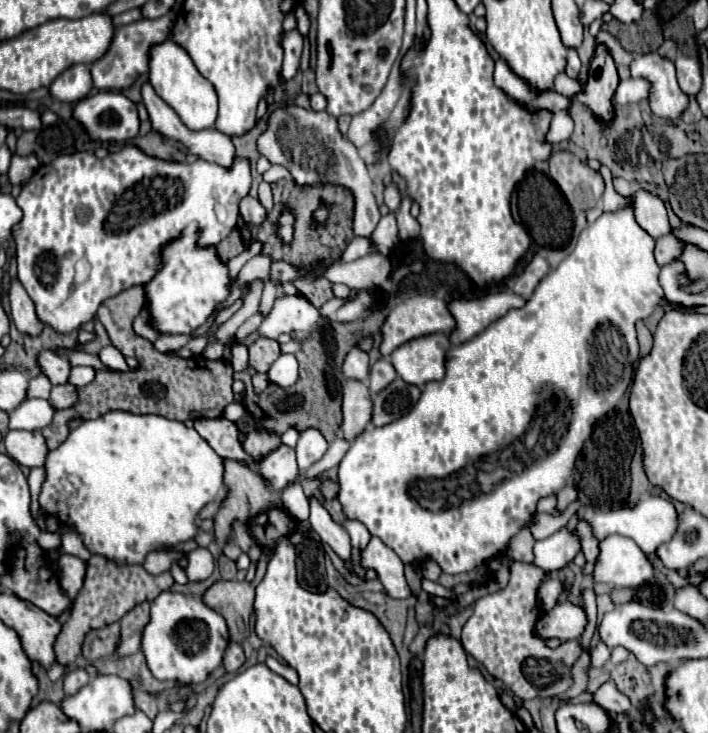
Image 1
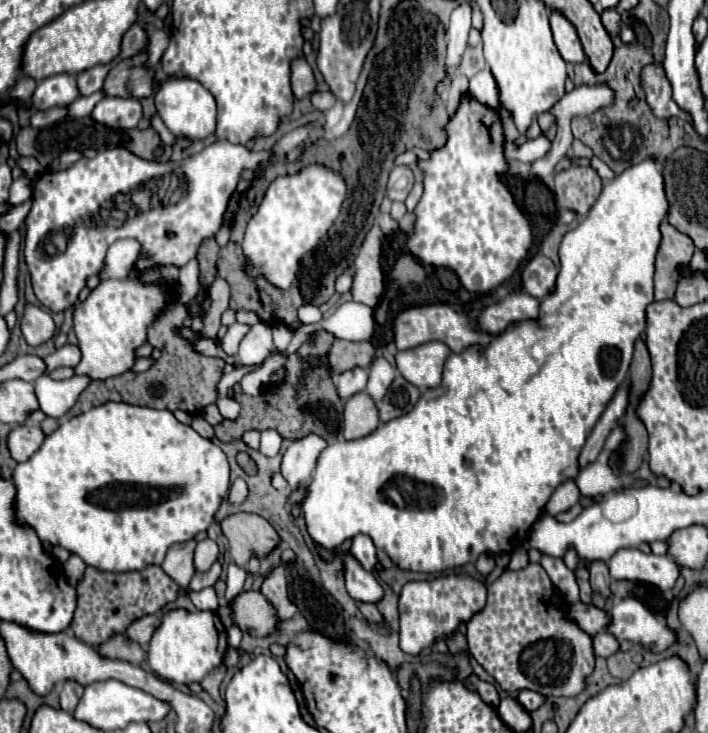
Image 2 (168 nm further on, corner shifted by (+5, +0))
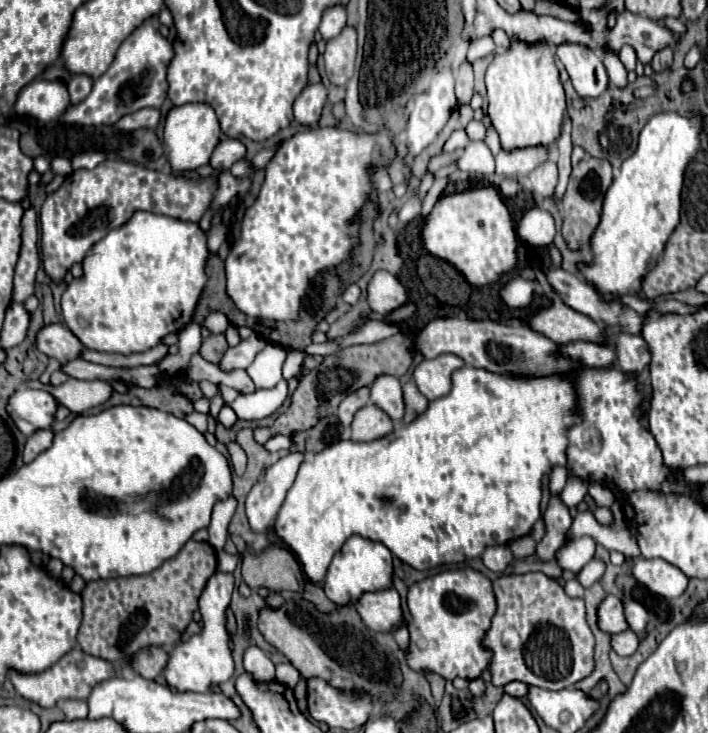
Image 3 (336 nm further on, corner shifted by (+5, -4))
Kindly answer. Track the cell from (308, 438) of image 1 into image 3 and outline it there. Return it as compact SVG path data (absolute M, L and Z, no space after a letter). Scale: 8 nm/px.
M288 453L280 457L266 475L252 487L246 499L246 515L252 531L264 533L276 519L290 485L296 481L296 473L304 461L304 453Z

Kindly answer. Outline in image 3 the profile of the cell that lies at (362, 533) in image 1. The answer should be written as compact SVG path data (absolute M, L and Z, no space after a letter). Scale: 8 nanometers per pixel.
M350 537L342 549L334 555L326 579L324 591L336 605L354 603L364 591L378 591L392 585L392 553L376 541L368 541L362 537Z

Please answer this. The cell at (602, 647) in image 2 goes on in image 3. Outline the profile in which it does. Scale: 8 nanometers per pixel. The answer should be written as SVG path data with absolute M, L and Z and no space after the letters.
M622 631L610 637L610 645L618 655L632 655L638 647L638 635L634 631Z

